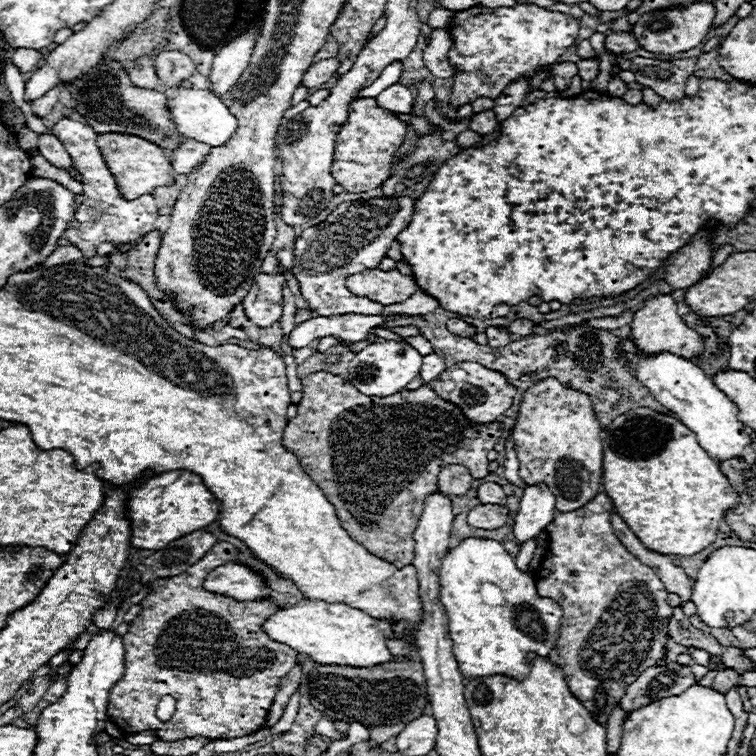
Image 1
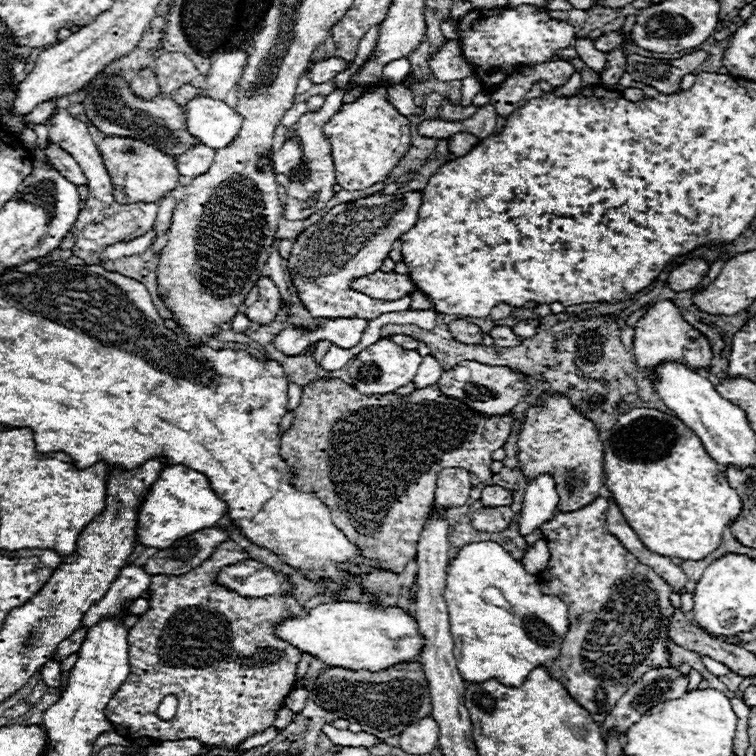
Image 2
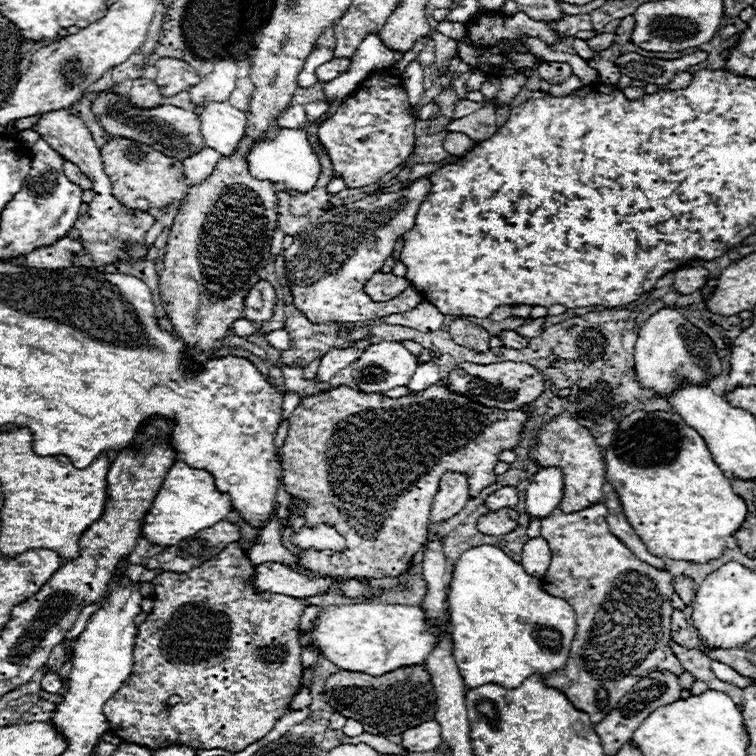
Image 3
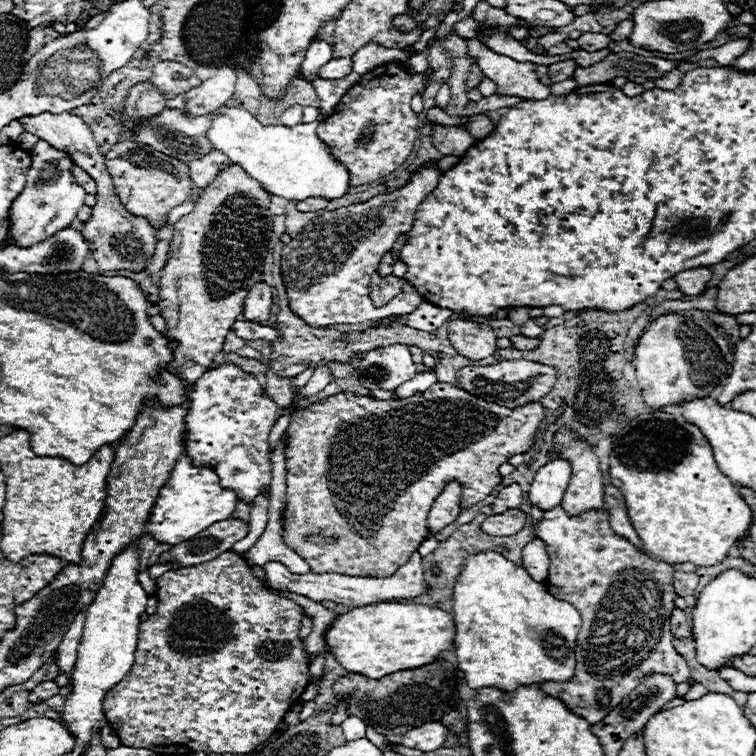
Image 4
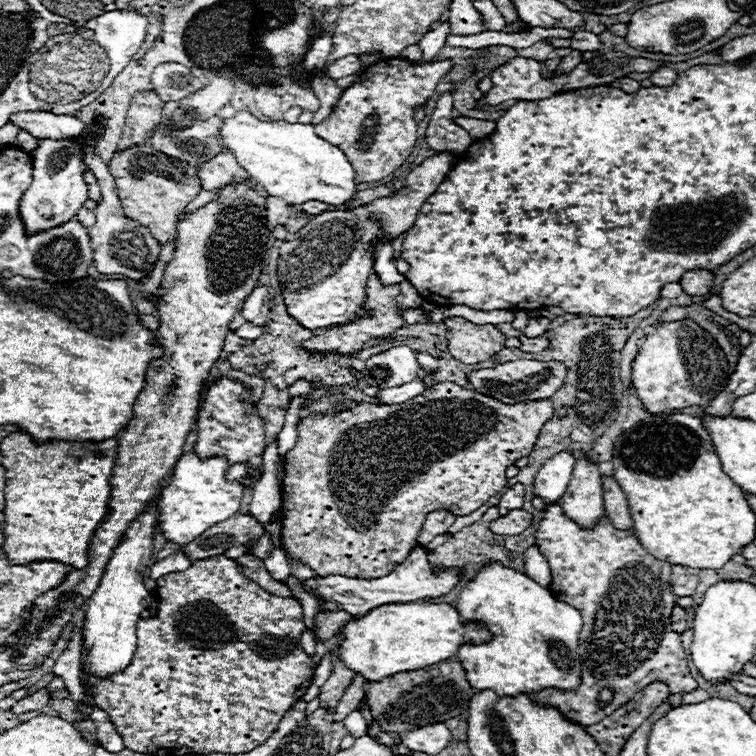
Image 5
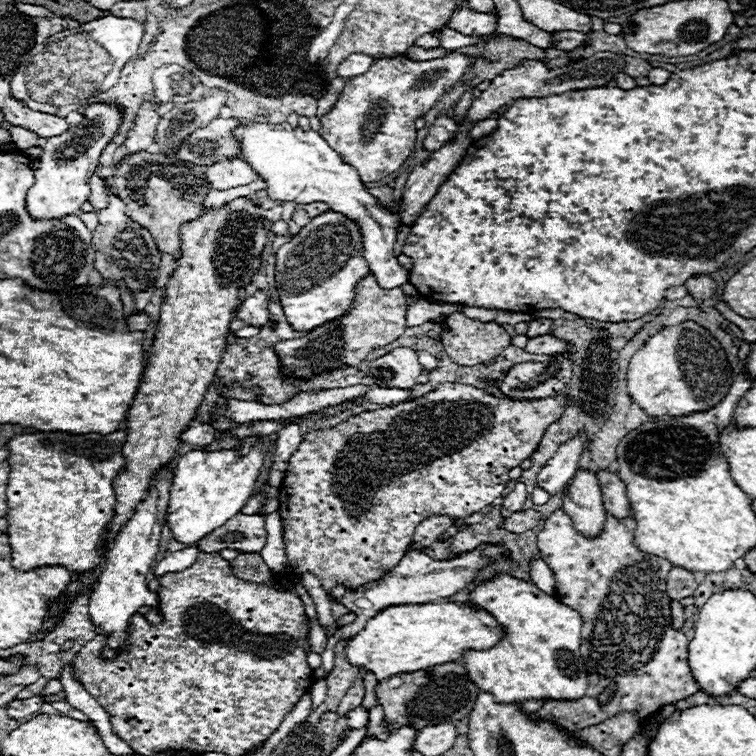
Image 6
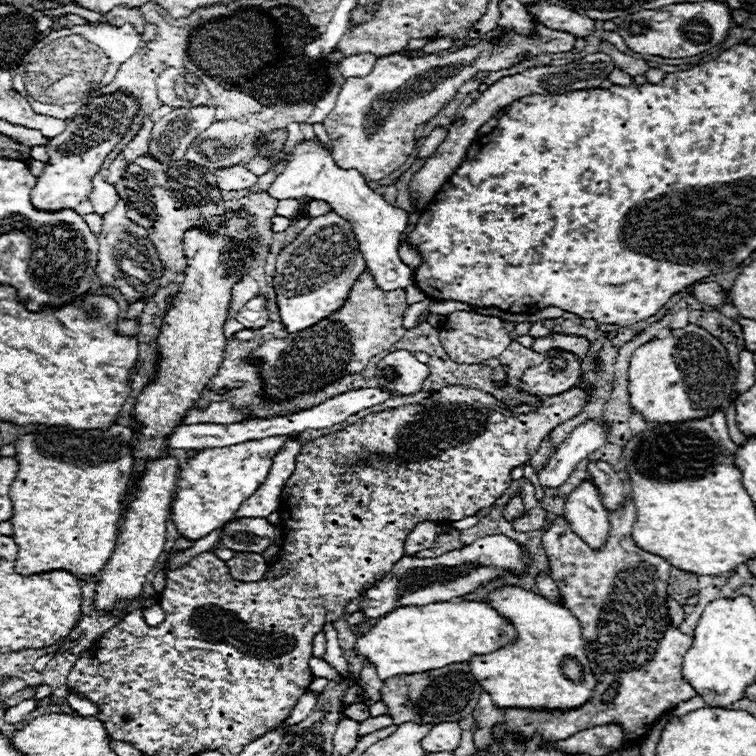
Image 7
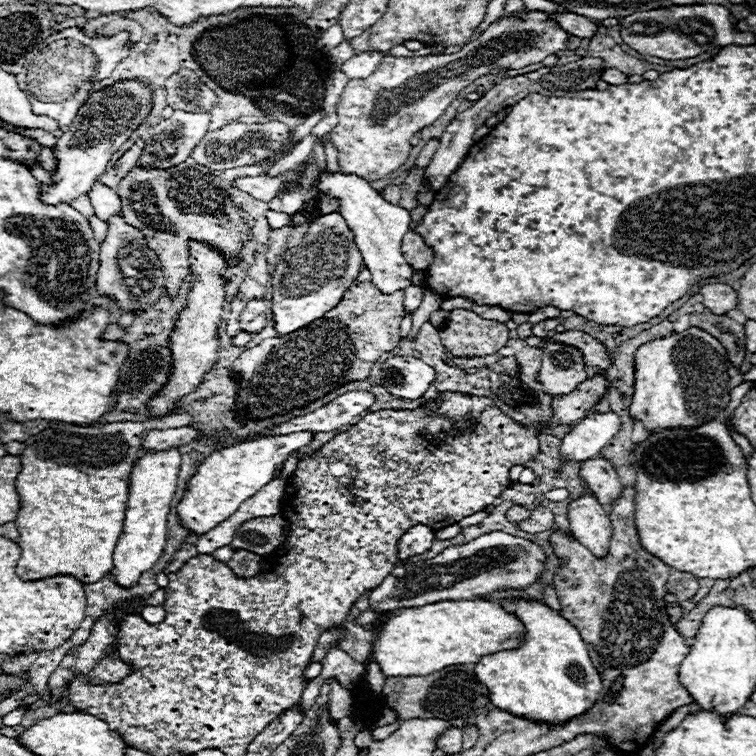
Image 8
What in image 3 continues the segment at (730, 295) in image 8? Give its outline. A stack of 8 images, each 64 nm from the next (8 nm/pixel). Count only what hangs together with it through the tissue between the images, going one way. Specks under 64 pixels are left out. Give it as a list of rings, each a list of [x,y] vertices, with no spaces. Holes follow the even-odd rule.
[[[686,266],[674,272],[672,288],[680,294],[692,294],[700,290],[708,280],[708,270],[704,266]]]

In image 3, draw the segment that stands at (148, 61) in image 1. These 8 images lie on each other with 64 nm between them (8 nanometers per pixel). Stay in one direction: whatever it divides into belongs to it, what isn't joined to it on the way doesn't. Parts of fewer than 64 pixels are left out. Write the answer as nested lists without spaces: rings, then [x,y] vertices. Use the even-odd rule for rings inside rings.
[[[136,78],[132,82],[128,98],[132,100],[132,104],[144,106],[144,108],[152,108],[156,104],[162,104],[162,94],[160,94],[158,86],[154,84],[154,80],[148,80],[148,78]]]

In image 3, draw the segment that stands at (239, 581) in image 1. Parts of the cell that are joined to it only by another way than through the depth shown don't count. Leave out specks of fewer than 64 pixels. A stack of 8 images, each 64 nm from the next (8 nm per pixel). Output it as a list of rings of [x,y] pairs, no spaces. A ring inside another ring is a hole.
[[[264,562],[254,566],[254,578],[252,588],[254,592],[270,592],[270,594],[286,594],[294,598],[312,596],[318,590],[328,588],[334,584],[334,580],[308,580],[302,574],[296,574],[288,570],[282,564],[276,562]]]

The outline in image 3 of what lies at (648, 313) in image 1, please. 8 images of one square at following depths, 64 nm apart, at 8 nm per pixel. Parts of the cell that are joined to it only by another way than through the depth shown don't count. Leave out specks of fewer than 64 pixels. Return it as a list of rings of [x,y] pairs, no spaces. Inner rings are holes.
[[[664,306],[654,312],[646,322],[638,326],[638,340],[634,346],[634,362],[640,384],[650,388],[654,394],[664,396],[678,386],[678,376],[686,376],[694,382],[708,384],[710,378],[722,372],[720,358],[712,340],[694,324],[690,324],[678,308]]]

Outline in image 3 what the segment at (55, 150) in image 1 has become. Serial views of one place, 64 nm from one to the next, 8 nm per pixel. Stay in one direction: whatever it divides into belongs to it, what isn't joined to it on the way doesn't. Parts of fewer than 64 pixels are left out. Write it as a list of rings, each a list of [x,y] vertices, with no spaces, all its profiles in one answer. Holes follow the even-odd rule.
[[[64,160],[64,174],[68,176],[68,180],[72,180],[74,184],[78,184],[80,188],[90,188],[92,186],[92,182],[80,172],[80,168],[74,164],[74,162],[70,162],[70,160]]]

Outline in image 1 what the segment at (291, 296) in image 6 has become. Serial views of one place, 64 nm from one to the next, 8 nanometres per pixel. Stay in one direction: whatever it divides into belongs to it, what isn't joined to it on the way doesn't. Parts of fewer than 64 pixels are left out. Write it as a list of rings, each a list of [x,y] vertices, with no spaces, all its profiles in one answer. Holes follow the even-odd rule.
[[[374,198],[354,200],[340,204],[324,222],[312,226],[294,242],[292,274],[300,282],[300,292],[308,306],[318,316],[338,314],[368,314],[374,316],[382,310],[382,304],[374,304],[368,298],[358,298],[346,288],[346,278],[366,268],[376,268],[384,258],[390,242],[410,224],[414,214],[412,198]]]

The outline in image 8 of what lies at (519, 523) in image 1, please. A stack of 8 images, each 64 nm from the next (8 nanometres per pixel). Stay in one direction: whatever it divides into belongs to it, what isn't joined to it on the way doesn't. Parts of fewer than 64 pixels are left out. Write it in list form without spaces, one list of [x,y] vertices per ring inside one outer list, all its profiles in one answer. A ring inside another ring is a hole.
[[[612,412],[588,414],[562,438],[560,460],[584,462],[588,458],[598,456],[600,450],[618,432],[618,428],[620,428],[620,418]]]

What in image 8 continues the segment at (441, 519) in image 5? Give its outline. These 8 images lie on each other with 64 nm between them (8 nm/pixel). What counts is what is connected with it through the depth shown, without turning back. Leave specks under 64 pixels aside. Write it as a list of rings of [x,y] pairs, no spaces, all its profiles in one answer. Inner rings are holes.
[[[418,524],[414,528],[410,528],[398,542],[398,558],[400,560],[408,560],[416,554],[422,554],[426,550],[430,550],[434,542],[434,530],[428,528],[426,524]]]

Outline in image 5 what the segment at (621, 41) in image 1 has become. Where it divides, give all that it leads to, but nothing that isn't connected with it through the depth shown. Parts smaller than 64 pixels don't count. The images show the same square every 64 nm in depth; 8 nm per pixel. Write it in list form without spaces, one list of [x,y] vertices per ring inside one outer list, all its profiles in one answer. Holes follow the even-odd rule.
[[[578,30],[572,36],[572,50],[594,52],[594,50],[600,50],[600,46],[602,46],[602,40],[600,40],[598,34],[592,34],[592,32],[586,32],[586,30]]]

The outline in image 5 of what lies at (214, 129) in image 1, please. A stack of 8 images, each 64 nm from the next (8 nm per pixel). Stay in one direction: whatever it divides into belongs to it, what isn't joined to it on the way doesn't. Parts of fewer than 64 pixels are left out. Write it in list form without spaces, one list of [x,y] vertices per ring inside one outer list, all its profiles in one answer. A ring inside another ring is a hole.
[[[240,110],[224,120],[218,132],[222,144],[236,156],[236,162],[266,190],[268,196],[284,198],[288,204],[320,200],[342,204],[356,194],[354,170],[346,156],[314,132],[314,124],[262,122]]]

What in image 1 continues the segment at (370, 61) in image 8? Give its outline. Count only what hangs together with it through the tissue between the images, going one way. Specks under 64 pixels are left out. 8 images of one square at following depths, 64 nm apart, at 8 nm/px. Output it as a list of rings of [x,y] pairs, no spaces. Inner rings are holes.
[[[326,58],[326,60],[312,64],[308,68],[308,72],[302,76],[302,86],[306,86],[308,90],[322,86],[324,82],[328,82],[334,76],[334,72],[338,72],[338,66],[340,66],[338,58]]]

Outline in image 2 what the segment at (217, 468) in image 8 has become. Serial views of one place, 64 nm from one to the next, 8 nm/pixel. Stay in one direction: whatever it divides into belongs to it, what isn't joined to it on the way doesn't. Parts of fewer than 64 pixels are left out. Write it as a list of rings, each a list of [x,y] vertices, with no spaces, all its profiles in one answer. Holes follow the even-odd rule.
[[[186,466],[166,468],[160,478],[150,486],[144,502],[138,508],[136,520],[136,542],[148,548],[168,548],[172,542],[198,532],[202,528],[212,528],[226,514],[226,502],[222,502],[210,488],[208,478]]]

